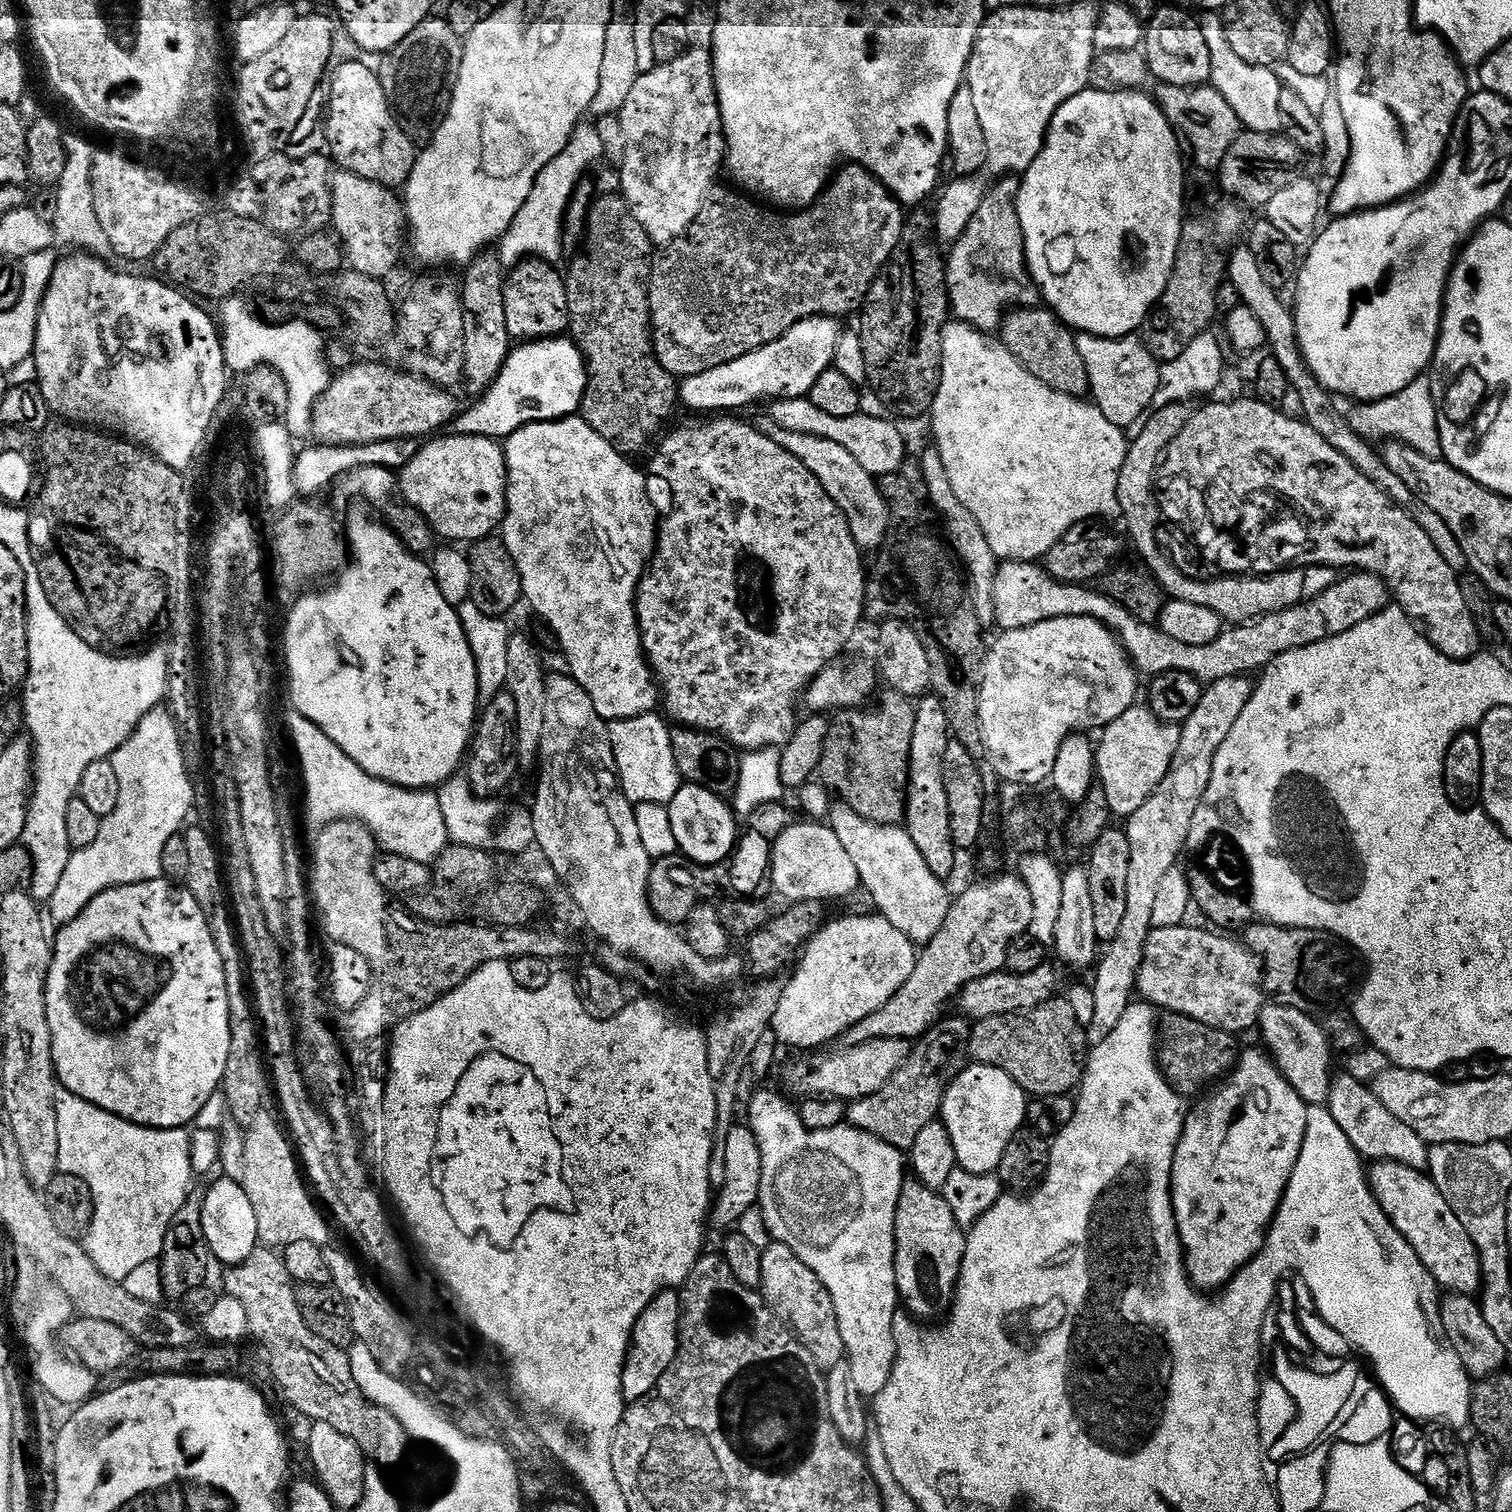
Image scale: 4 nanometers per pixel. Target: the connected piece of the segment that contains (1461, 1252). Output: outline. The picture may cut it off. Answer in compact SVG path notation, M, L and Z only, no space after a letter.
M1381 1160L1370 1168L1372 1193L1390 1218L1393 1226L1410 1242L1414 1254L1430 1270L1437 1285L1445 1293L1457 1296L1476 1296L1482 1287L1482 1266L1466 1226L1458 1222L1458 1214L1450 1210L1450 1202L1442 1198L1438 1186L1427 1171L1402 1166L1398 1162Z

